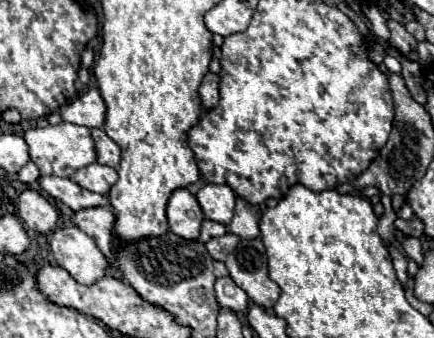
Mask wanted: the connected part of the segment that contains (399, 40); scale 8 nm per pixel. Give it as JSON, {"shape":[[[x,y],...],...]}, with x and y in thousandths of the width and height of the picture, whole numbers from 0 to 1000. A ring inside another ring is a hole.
{"shape":[[[896,59],[892,77],[896,77],[896,89],[901,89],[901,118],[896,118],[896,130],[910,136],[919,154],[938,160],[938,154],[947,154],[947,148],[961,142],[961,118],[947,107],[947,124],[942,124],[942,95],[933,89],[929,71],[919,71],[919,65],[910,65],[910,59]]]}

